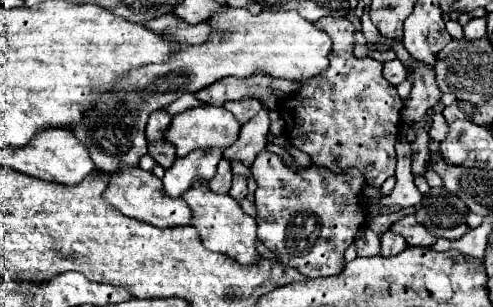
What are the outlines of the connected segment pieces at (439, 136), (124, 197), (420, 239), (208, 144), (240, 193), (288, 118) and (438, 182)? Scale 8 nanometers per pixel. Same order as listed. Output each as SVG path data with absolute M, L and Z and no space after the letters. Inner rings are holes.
M434 113L433 126L430 128L429 136L438 142L445 140L448 133L448 126L441 113Z
M142 168L122 170L110 176L110 186L104 192L104 198L122 214L134 220L150 222L156 228L180 228L180 226L192 226L192 212L184 200L164 198L164 190L160 190L162 182Z
M408 214L408 216L400 218L398 222L394 222L394 224L390 226L390 232L404 236L410 246L432 246L434 240L436 240L436 238L432 238L430 234L426 234L424 226L420 226L420 224L416 222L414 214Z
M198 106L198 108L190 108L190 110L172 118L166 140L176 146L178 156L186 156L192 150L220 150L220 152L226 152L238 140L240 128L242 128L242 124L226 108Z
M234 176L230 196L232 196L236 202L240 202L240 200L246 198L246 194L248 194L248 190L246 190L246 178L244 178L244 176Z
M322 18L316 22L328 36L332 38L332 54L328 54L330 68L320 74L320 78L312 78L308 82L302 82L302 88L294 94L282 100L280 104L280 114L286 122L286 134L290 136L292 146L298 150L306 152L312 158L314 166L328 168L336 174L346 174L350 168L358 168L366 182L374 188L380 188L386 178L394 176L396 170L396 154L394 154L394 144L396 140L392 138L392 132L398 130L400 126L400 110L404 102L400 100L398 92L394 86L388 86L388 82L382 76L382 62L366 58L358 60L352 54L354 48L354 24L348 18Z
M432 160L426 164L426 174L424 174L424 178L426 178L426 182L430 184L430 188L444 188L444 180L434 172Z

